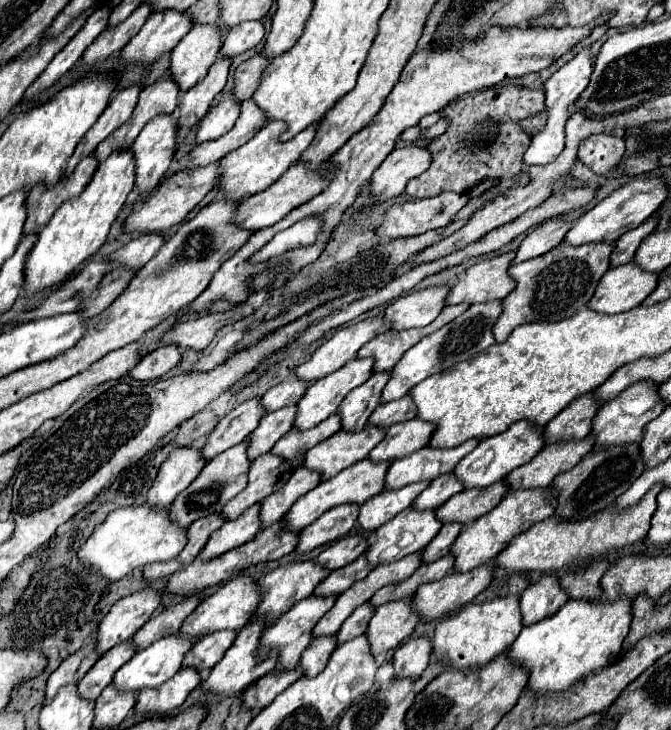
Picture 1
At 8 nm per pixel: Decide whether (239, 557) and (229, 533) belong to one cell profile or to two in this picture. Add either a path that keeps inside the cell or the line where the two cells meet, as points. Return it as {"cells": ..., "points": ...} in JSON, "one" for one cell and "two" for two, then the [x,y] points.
{"cells":"two","points":[[211,560],[218,558],[218,556],[226,555],[226,552],[230,552],[231,549],[239,548],[242,544],[250,542],[259,532]]}

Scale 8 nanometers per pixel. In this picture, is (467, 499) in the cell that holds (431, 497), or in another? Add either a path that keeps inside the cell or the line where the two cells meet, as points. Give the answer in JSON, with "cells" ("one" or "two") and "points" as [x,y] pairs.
{"cells":"two","points":[[436,511],[444,502],[446,502],[446,500],[449,500],[452,496],[454,496],[454,494],[461,492],[463,489]]}

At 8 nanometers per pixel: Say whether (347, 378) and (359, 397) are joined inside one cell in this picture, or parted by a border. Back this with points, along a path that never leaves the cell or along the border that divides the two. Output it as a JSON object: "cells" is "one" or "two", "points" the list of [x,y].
{"cells":"two","points":[[336,413],[342,400],[354,388],[367,382],[373,373]]}

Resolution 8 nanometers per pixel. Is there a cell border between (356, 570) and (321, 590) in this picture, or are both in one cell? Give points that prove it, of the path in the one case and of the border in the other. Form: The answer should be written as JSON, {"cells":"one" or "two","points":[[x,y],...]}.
{"cells":"one","points":[[340,581]]}

